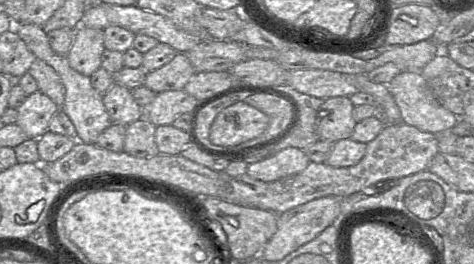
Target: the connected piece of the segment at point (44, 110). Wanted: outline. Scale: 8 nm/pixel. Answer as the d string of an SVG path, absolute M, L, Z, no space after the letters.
M40 91L28 95L17 108L16 124L25 132L29 139L38 139L46 131L50 121L60 108Z

